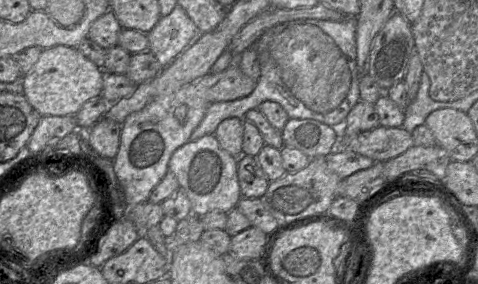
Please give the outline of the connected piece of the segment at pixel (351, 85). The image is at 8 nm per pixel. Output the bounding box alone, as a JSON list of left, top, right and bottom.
[189,18,360,141]

